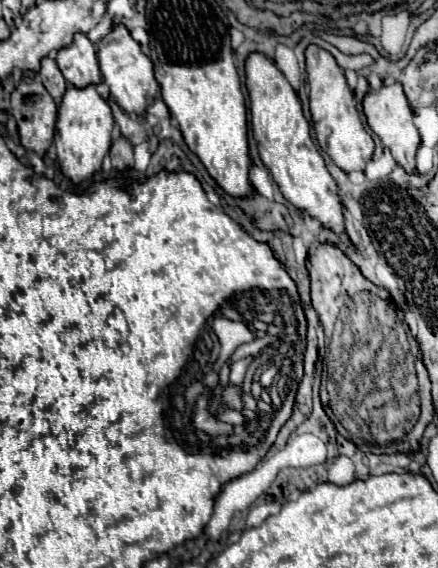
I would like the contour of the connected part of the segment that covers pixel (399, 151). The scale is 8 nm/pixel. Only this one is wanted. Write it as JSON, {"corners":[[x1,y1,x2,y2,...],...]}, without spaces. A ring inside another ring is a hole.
{"corners":[[398,83,394,85,382,85,380,91,370,89,364,97,364,115,368,119,370,129,380,137,382,145,390,149,394,161,406,171,416,173,416,151,420,147,420,135,414,125,414,115,410,105,406,105,406,95]]}

